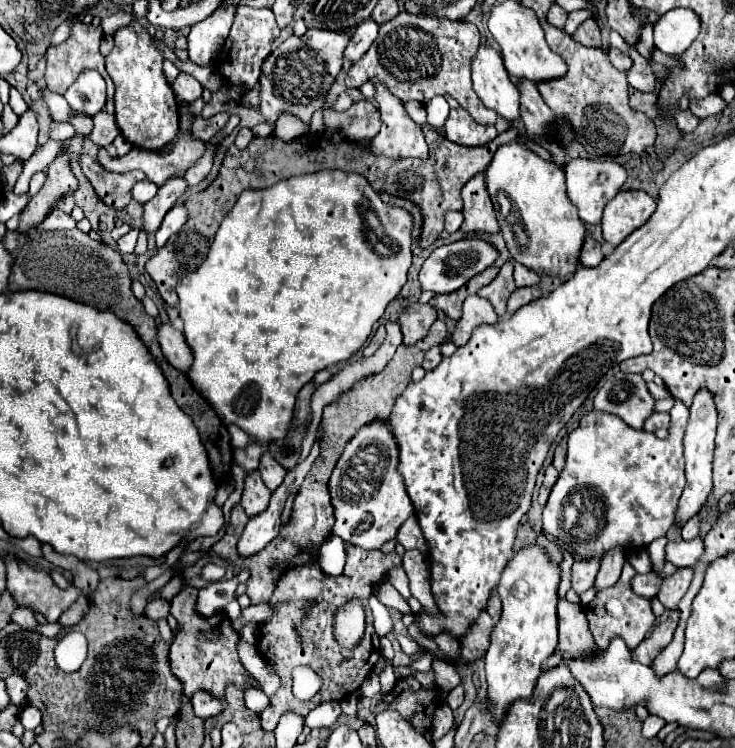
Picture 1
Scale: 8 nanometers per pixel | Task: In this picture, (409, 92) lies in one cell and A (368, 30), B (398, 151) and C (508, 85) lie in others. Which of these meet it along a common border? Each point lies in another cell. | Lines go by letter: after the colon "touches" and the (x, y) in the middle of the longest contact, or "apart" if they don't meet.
A: touches (370, 45)
B: touches (387, 88)
C: touches (472, 86)

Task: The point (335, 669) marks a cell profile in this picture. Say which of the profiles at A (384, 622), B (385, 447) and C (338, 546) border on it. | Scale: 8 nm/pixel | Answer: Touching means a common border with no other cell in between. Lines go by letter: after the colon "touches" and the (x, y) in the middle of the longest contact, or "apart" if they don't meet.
A: touches (375, 631)
B: touches (364, 548)
C: touches (333, 575)

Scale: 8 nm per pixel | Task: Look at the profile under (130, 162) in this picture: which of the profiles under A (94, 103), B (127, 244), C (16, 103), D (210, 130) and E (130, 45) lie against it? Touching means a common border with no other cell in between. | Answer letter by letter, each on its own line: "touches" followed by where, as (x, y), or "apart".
A: apart
B: apart
C: apart
D: touches (191, 135)
E: touches (179, 119)

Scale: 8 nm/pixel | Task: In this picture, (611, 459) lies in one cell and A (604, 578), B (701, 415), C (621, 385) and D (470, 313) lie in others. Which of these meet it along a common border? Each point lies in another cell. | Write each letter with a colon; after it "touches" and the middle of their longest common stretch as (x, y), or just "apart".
A: touches (613, 547)
B: touches (683, 468)
C: touches (618, 417)
D: apart

